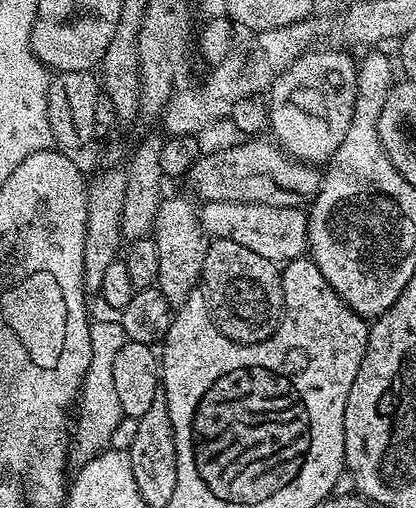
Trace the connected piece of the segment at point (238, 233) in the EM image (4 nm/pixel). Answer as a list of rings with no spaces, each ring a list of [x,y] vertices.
[[[243,202],[202,203],[199,208],[201,227],[210,237],[239,242],[247,250],[274,262],[288,262],[304,257],[309,242],[309,217],[301,208],[280,208]]]

